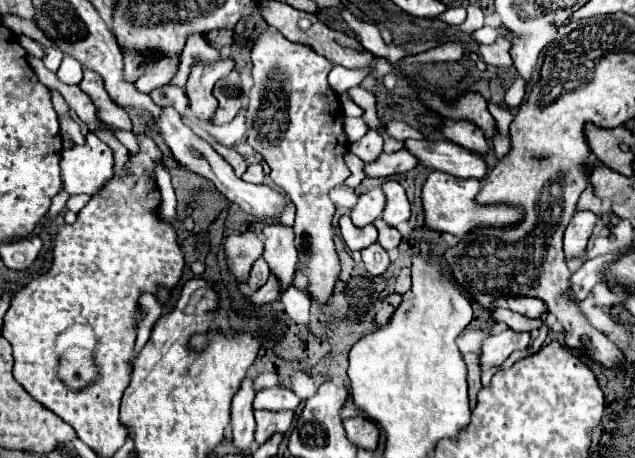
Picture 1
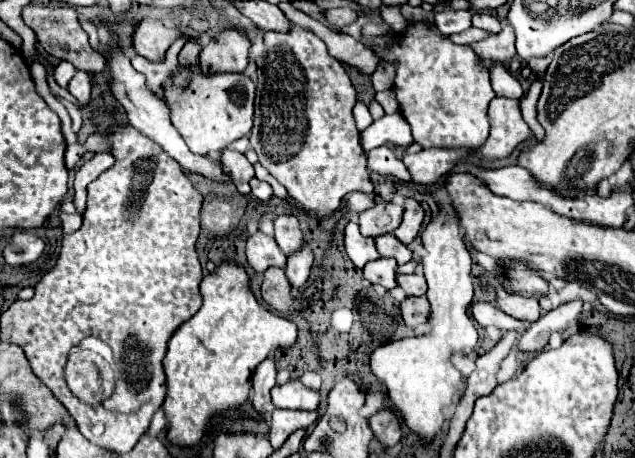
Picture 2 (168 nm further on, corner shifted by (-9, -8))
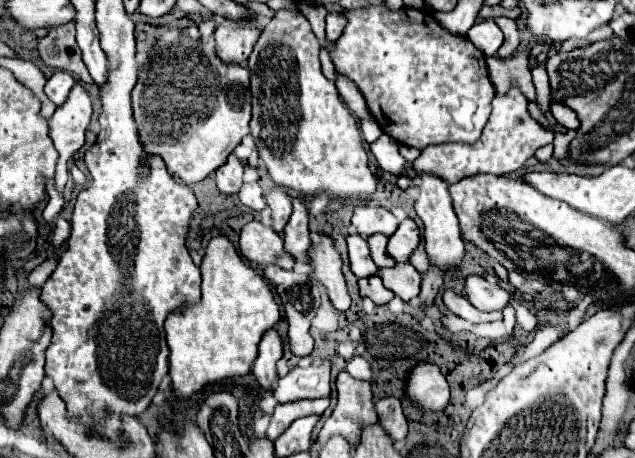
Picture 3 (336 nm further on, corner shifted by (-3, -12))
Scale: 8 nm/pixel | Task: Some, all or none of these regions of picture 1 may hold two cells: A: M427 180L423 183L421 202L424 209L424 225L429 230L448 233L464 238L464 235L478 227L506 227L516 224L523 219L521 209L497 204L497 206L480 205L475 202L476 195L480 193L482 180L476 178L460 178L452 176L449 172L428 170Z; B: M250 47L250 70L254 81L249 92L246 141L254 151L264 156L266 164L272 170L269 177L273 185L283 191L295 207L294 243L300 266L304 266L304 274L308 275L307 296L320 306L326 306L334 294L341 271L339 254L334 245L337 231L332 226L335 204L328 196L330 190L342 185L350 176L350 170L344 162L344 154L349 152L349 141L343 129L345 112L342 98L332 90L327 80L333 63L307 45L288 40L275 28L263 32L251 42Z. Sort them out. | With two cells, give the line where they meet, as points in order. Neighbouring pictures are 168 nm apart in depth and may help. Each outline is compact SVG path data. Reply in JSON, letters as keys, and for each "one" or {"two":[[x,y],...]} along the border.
{"A":"one","B":"one"}

